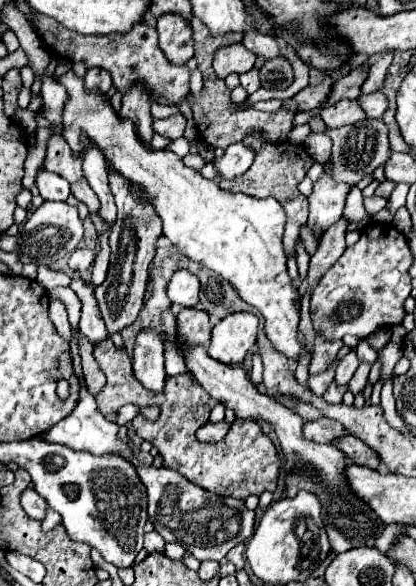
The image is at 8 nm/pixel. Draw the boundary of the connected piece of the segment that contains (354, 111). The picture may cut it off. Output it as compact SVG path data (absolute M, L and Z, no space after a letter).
M338 101L330 107L322 107L320 117L330 129L336 129L336 127L344 127L354 121L366 119L366 113L358 105L358 101Z

